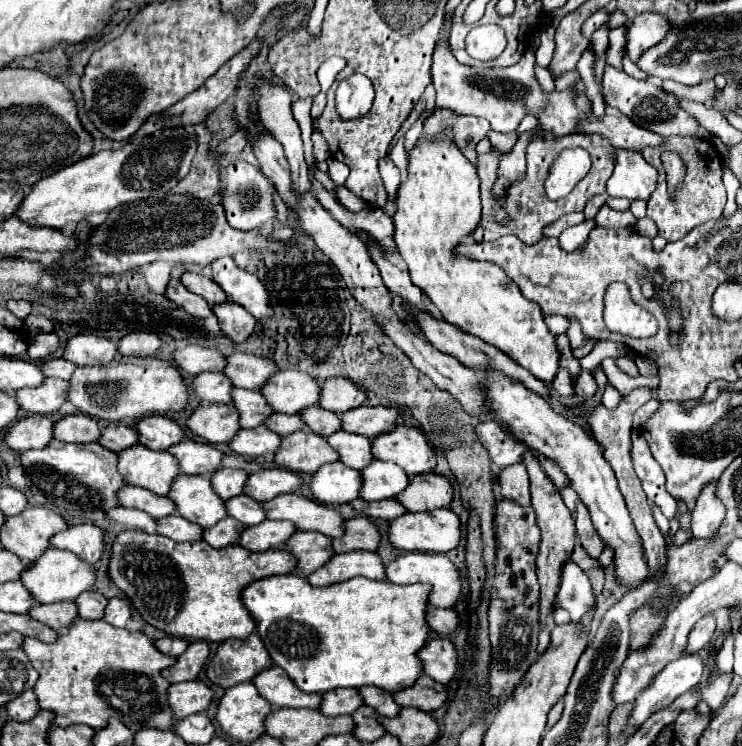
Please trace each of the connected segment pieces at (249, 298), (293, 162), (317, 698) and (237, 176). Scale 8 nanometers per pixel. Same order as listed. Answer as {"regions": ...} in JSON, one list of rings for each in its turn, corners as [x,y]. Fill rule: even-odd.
{"regions":[[[[221,257],[211,263],[213,281],[239,305],[243,305],[255,319],[271,317],[269,293],[263,281],[259,281],[249,271],[237,267],[231,257]]],[[[263,81],[259,85],[259,93],[261,93],[259,99],[261,121],[285,149],[285,157],[293,173],[293,189],[297,193],[311,191],[307,177],[307,163],[303,159],[301,131],[291,113],[291,105],[293,105],[291,93],[279,85],[271,85],[269,81]]],[[[277,665],[263,669],[253,679],[253,683],[273,707],[309,707],[309,709],[321,707],[321,695],[309,695],[297,691],[287,673]]],[[[235,161],[221,169],[221,203],[227,211],[227,221],[231,227],[249,231],[249,229],[263,229],[269,223],[277,221],[277,213],[273,207],[273,183],[253,165],[247,161]]]]}

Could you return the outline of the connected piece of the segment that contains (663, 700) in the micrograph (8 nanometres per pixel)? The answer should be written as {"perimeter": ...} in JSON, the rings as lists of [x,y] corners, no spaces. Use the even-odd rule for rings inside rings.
{"perimeter":[[[685,655],[669,663],[653,683],[635,699],[629,715],[629,727],[639,727],[649,715],[669,707],[679,695],[703,681],[705,663],[697,655]]]}

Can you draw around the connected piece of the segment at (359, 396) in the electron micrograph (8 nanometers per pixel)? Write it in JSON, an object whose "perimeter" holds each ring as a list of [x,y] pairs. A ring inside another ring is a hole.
{"perimeter":[[[331,377],[323,383],[319,405],[333,413],[345,413],[349,409],[361,407],[367,401],[367,393],[353,381],[343,377]]]}

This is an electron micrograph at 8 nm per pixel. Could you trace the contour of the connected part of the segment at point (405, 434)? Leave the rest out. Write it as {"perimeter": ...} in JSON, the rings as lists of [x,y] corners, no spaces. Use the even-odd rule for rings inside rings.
{"perimeter":[[[397,425],[389,433],[373,439],[373,455],[403,467],[409,475],[433,471],[437,465],[435,451],[419,427]]]}

